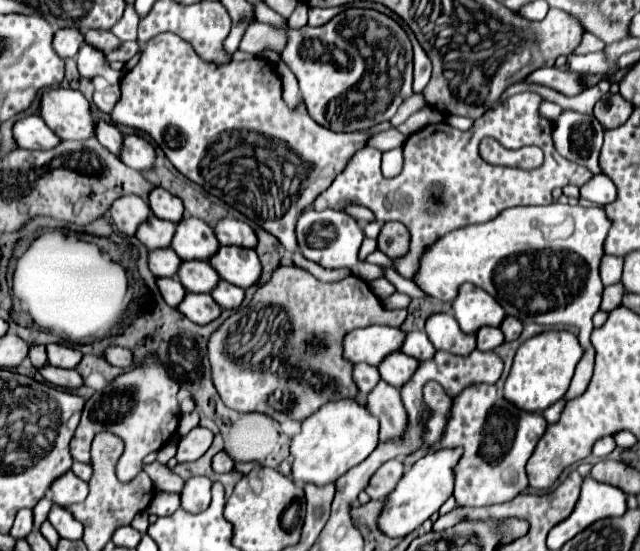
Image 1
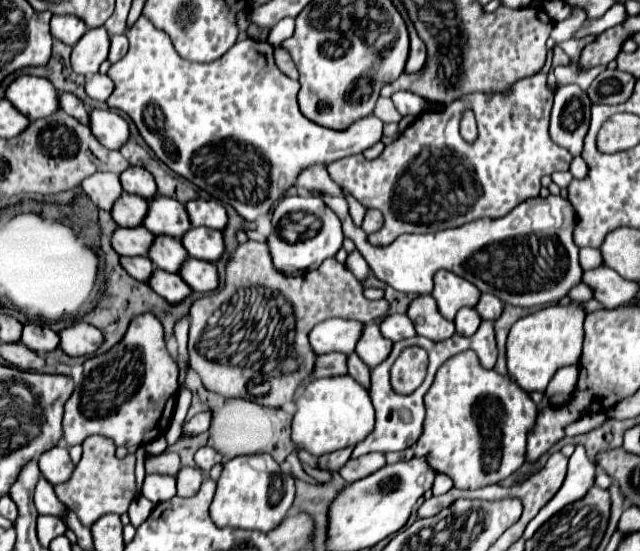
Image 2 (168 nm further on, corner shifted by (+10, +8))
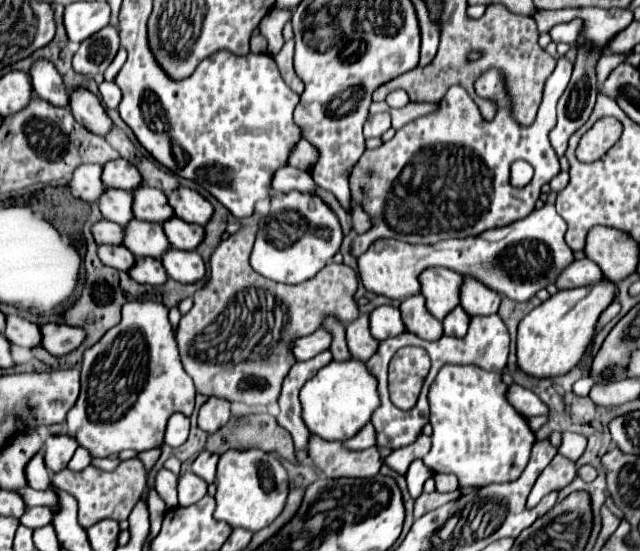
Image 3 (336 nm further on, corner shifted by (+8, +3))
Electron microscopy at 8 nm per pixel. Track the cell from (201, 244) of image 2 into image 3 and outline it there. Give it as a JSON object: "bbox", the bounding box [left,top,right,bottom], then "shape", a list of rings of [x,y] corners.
{"bbox":[162,217,204,249],"shape":[[[172,217],[170,221],[162,223],[162,229],[170,241],[172,247],[176,249],[196,249],[200,241],[204,239],[204,229],[202,225],[190,225],[178,217]]]}

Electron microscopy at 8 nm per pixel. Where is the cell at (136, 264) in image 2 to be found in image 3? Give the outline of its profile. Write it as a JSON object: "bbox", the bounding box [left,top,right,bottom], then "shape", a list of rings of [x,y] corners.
{"bbox":[98,245,134,271],"shape":[[[98,245],[98,257],[104,265],[128,271],[134,265],[134,255],[124,245]]]}

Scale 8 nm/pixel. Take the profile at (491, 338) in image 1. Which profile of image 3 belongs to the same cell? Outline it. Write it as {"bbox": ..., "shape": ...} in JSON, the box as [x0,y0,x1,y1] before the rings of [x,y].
{"bbox":[442,307,470,337],"shape":[[[454,307],[452,313],[448,313],[442,321],[442,327],[444,327],[444,333],[446,335],[452,335],[452,337],[464,337],[466,335],[466,329],[468,329],[468,323],[470,323],[470,317],[464,313],[462,307]]]}

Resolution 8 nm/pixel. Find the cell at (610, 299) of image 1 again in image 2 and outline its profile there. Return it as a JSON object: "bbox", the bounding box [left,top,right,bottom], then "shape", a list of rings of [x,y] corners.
{"bbox":[570,282,594,304],"shape":[[[581,282],[576,288],[570,290],[570,298],[572,298],[572,300],[578,300],[578,302],[582,302],[582,304],[586,304],[586,302],[590,302],[590,300],[594,298],[594,290],[592,290],[588,284]]]}

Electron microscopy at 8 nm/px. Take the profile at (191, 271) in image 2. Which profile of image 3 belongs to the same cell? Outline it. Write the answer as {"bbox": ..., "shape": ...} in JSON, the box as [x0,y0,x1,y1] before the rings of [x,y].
{"bbox":[160,247,206,283],"shape":[[[170,247],[162,257],[160,257],[166,273],[180,281],[180,283],[194,283],[200,281],[206,273],[204,261],[196,251],[182,251]]]}

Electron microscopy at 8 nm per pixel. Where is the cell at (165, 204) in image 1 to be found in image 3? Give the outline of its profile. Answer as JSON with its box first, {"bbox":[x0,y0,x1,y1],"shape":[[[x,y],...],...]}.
{"bbox":[102,159,142,191],"shape":[[[116,159],[116,161],[108,161],[102,167],[102,183],[106,187],[132,191],[142,183],[142,177],[132,163],[128,163],[126,159]]]}

